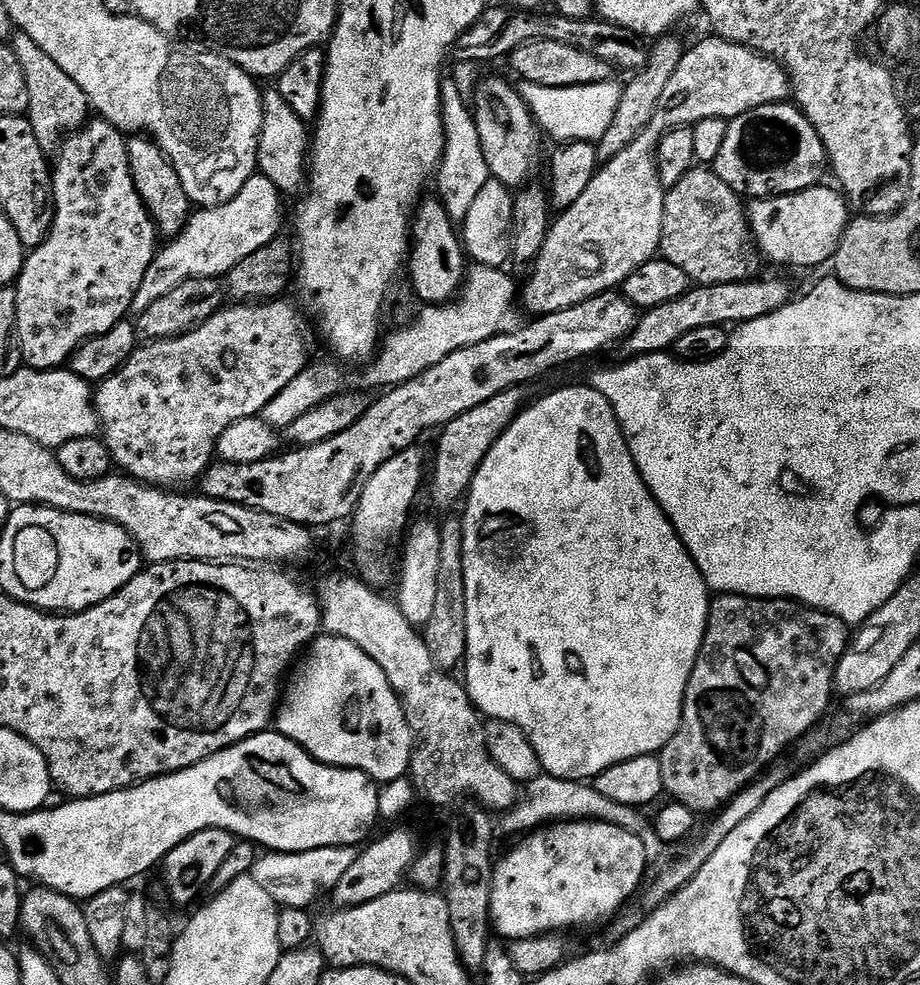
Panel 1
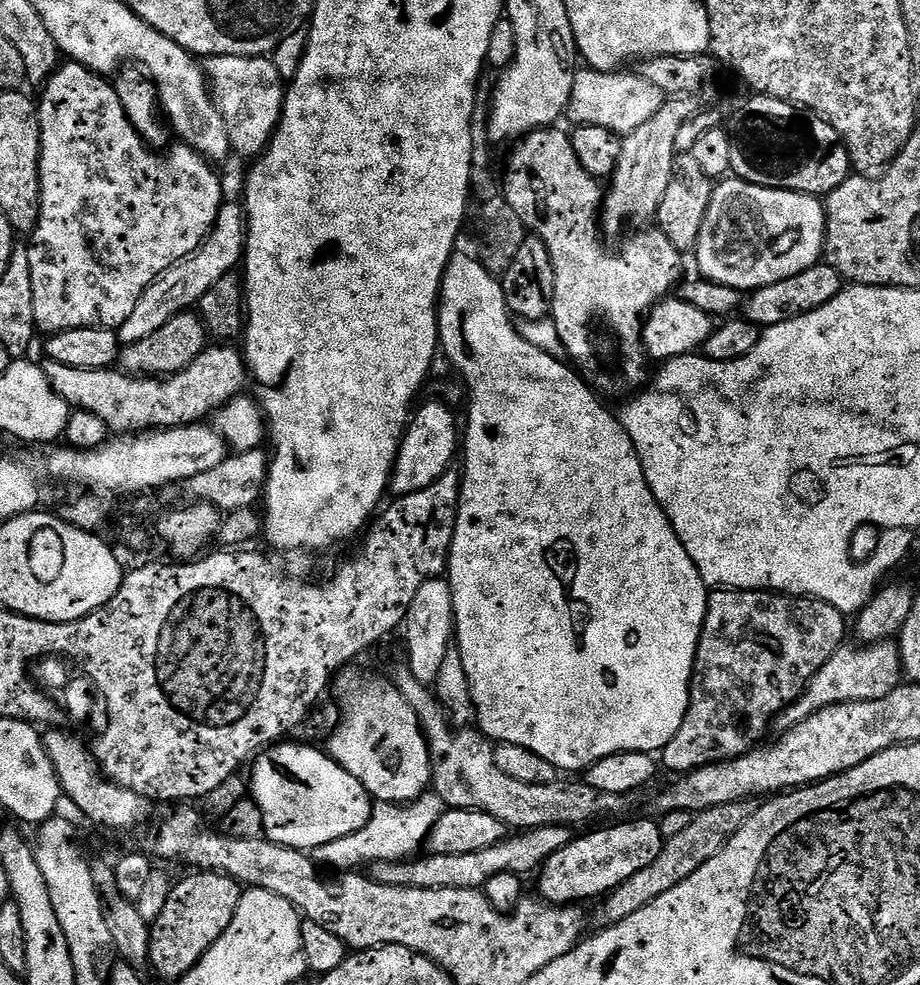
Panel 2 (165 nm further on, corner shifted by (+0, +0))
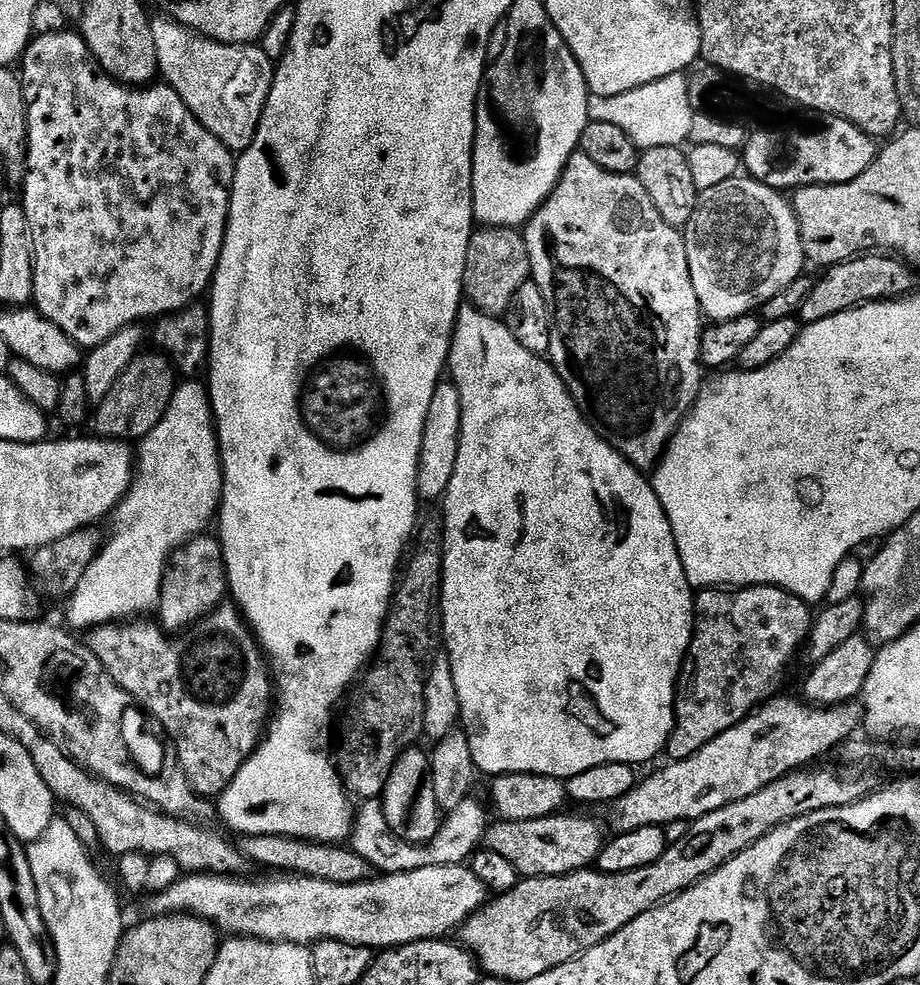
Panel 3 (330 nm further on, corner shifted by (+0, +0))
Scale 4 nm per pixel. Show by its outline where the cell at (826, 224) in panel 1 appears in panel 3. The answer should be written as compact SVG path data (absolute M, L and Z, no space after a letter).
M693 144L687 153L699 195L694 214L682 231L701 313L712 322L755 313L805 271L798 218L791 203L775 188L747 174L732 176L742 168L737 149Z

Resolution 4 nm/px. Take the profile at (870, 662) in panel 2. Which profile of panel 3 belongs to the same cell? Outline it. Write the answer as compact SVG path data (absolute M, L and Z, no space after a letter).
M781 695L760 705L751 716L745 718L738 726L726 730L726 734L718 734L714 742L702 746L698 754L685 760L673 760L665 763L661 772L639 781L622 798L607 805L607 827L619 834L630 830L642 830L653 826L663 826L678 819L697 820L714 810L722 810L722 806L730 806L730 802L738 802L742 798L750 798L750 794L758 794L766 786L776 780L788 776L797 770L807 769L815 765L819 756L835 753L843 740L853 739L861 731L864 722L864 710L859 703L834 704L831 706L813 706L803 699L791 700Z

